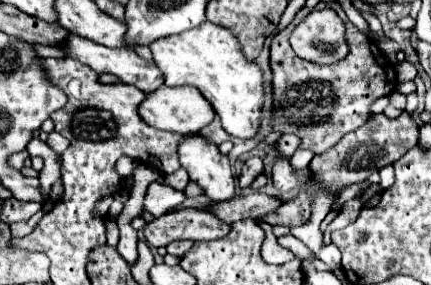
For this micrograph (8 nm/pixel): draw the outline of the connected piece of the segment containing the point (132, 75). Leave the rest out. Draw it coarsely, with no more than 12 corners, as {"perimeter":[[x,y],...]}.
{"perimeter":[[78,35],[60,47],[96,73],[152,93],[164,85],[154,61]]}

